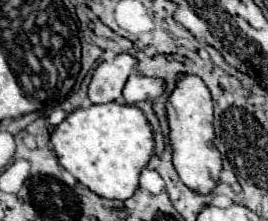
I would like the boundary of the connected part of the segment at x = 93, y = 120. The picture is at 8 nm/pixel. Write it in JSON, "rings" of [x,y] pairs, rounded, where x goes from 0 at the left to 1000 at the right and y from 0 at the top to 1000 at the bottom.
{"rings":[[[392,466],[332,493],[280,493],[205,575],[190,647],[220,738],[287,801],[295,828],[392,900],[481,900],[519,846],[519,792],[549,756],[578,629],[571,584],[526,493],[504,475]]]}

